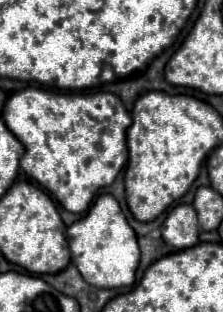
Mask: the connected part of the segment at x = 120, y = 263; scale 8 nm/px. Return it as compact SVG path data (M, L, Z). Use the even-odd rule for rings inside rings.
M100 194L86 216L66 228L66 238L72 252L72 262L88 284L98 288L120 288L134 284L140 260L138 238L112 194Z

